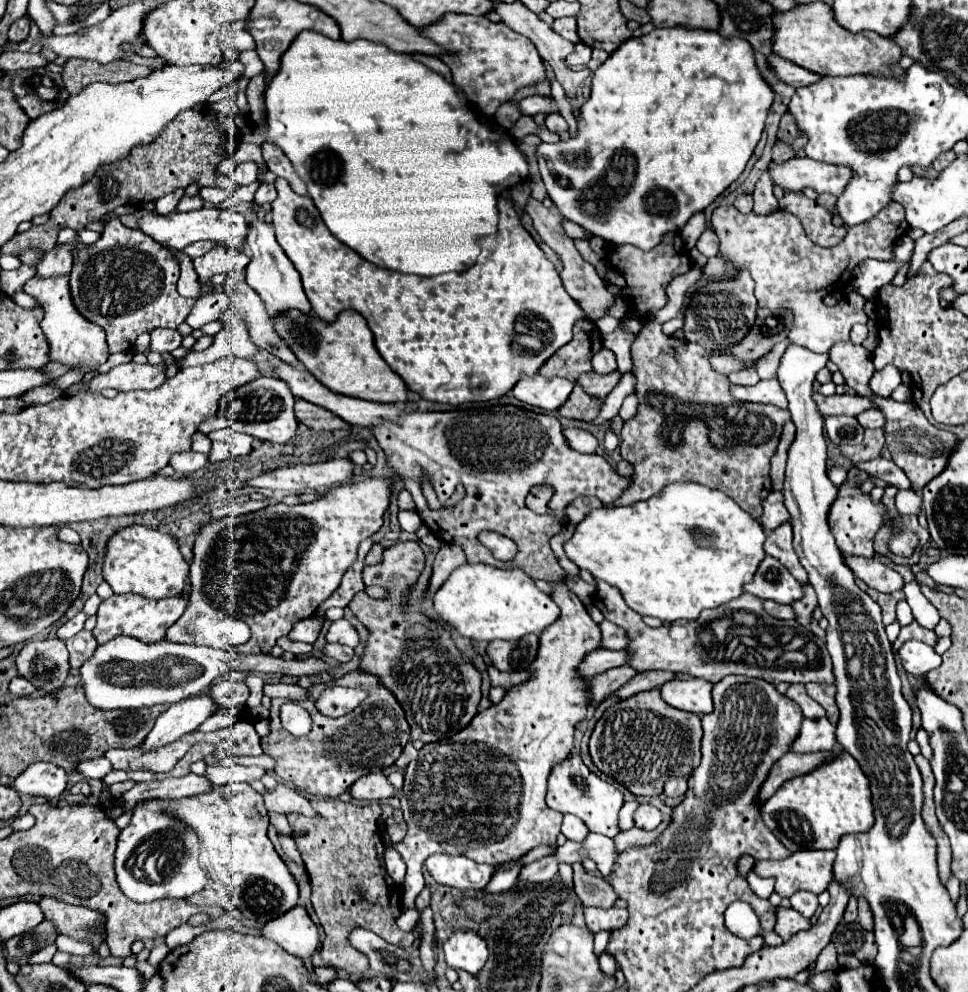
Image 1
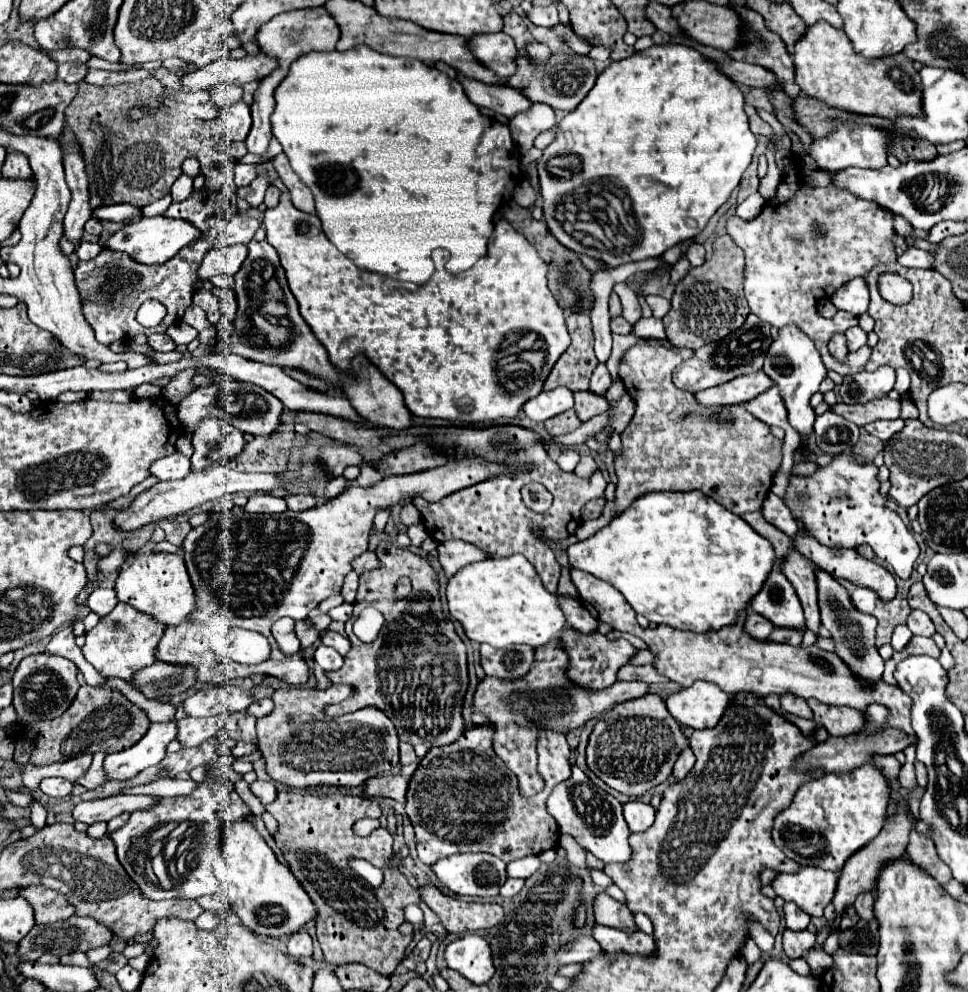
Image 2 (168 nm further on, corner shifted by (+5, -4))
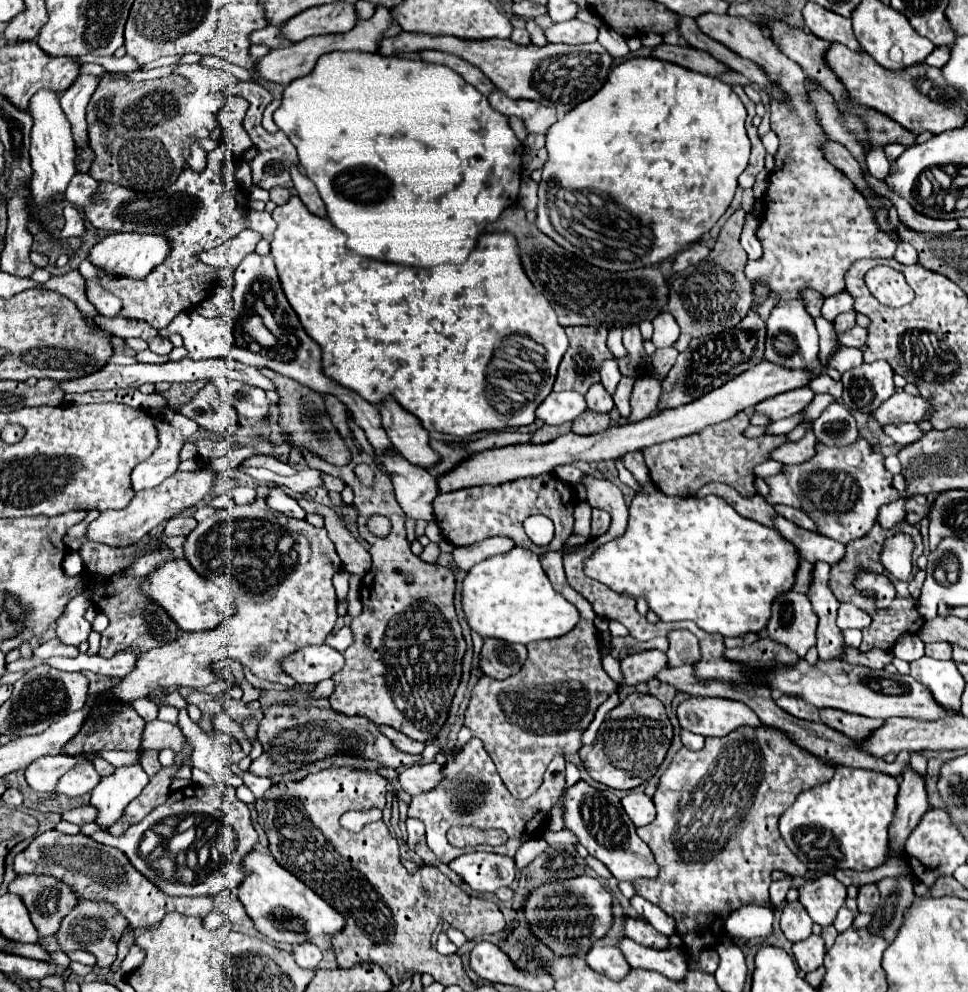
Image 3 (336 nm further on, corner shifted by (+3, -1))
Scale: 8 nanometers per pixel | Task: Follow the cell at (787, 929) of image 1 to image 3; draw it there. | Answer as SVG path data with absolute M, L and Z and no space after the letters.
M811 935L809 939L793 943L791 951L793 951L793 957L795 957L799 969L805 971L805 973L809 973L809 971L813 971L813 969L823 965L825 943L823 943L821 935Z

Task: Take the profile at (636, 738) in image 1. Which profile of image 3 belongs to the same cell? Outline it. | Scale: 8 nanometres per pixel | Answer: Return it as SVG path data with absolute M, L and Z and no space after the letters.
M631 693L623 703L607 713L595 741L581 747L579 757L595 781L613 789L635 789L657 773L671 741L673 725L667 717L665 705L649 693Z

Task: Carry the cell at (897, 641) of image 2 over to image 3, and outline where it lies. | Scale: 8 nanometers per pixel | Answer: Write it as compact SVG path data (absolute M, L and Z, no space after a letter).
M903 633L893 647L893 655L903 659L903 661L913 661L923 657L923 641L919 639L917 633Z

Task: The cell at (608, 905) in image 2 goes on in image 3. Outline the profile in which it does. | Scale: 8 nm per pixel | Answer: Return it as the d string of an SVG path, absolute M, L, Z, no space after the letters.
M625 917L623 919L623 931L629 939L633 939L639 945L645 947L669 947L669 939L665 935L661 935L659 931L655 931L645 919L633 919L633 917Z

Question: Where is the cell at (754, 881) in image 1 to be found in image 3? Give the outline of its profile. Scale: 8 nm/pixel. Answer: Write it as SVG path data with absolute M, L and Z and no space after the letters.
M785 877L783 881L771 883L771 903L773 903L773 905L783 903L783 901L785 901L785 895L787 895L787 891L789 891L789 887L791 887L791 879L789 879L789 877Z

